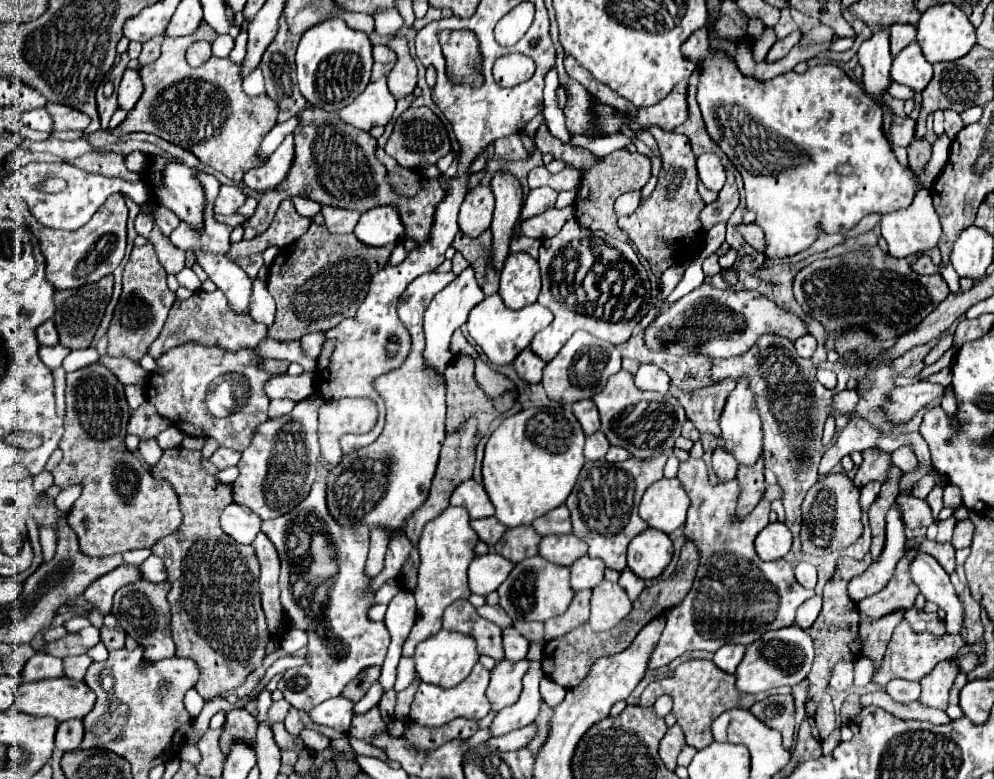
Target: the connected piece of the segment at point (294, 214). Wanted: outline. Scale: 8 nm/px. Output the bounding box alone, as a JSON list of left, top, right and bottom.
[226,199,310,259]

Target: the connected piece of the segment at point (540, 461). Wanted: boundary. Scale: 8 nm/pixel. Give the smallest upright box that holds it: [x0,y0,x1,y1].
[482,407,586,527]

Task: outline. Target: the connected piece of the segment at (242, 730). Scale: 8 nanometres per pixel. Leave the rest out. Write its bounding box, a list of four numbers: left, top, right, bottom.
[220,709,258,753]

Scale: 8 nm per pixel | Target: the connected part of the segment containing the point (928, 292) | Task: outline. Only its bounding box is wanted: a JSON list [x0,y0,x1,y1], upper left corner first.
[794,245,950,339]

